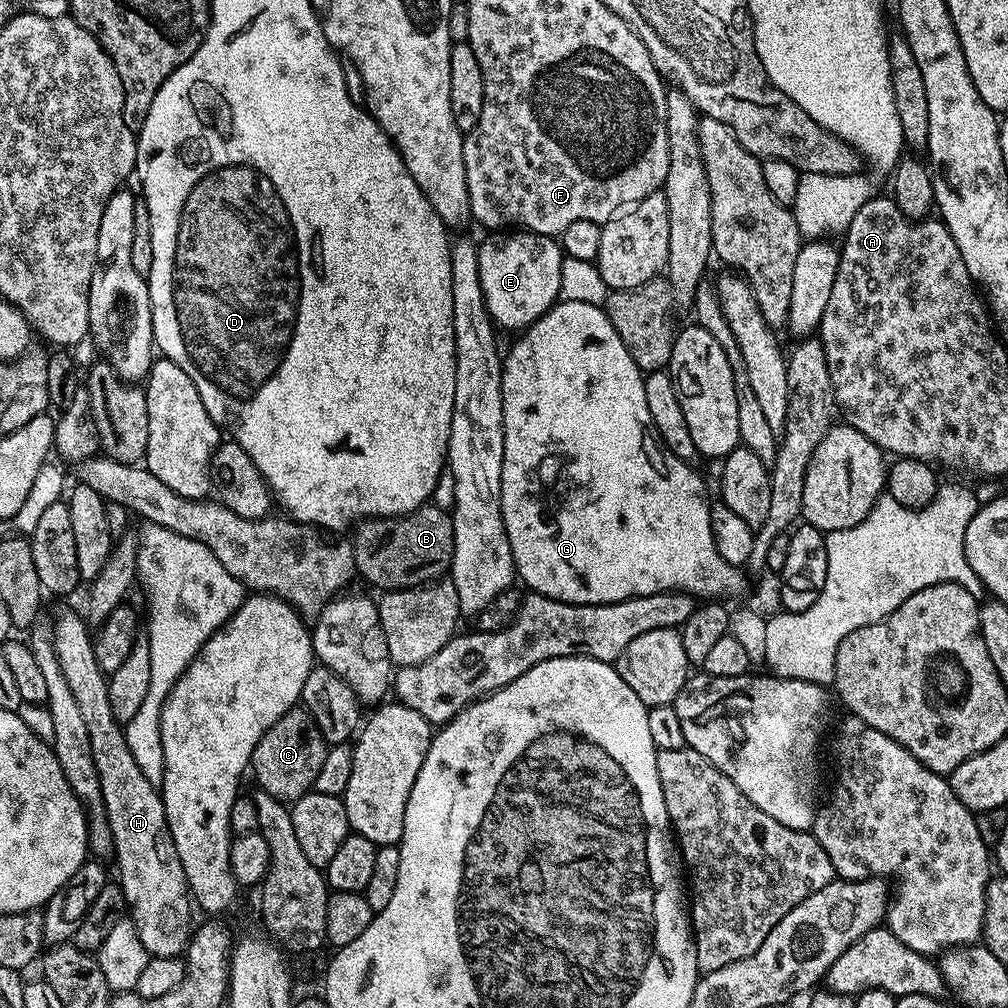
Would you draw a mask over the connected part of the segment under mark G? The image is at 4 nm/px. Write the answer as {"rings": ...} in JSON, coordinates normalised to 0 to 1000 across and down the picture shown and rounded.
{"rings":[[[556,298],[513,333],[516,334],[512,342],[502,349],[498,357],[500,449],[496,479],[498,514],[506,538],[508,558],[512,561],[512,571],[520,574],[527,586],[563,599],[608,599],[654,587],[681,587],[688,593],[697,593],[702,587],[702,531],[706,529],[704,496],[698,493],[698,480],[693,470],[685,465],[687,463],[680,457],[661,451],[647,424],[645,407],[641,404],[640,370],[636,369],[629,355],[625,355],[621,343],[617,343],[617,335],[613,335],[598,305]]]}

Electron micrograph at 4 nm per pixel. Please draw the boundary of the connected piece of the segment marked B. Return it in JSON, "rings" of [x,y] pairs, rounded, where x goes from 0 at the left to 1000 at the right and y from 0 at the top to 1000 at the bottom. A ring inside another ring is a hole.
{"rings":[[[426,498],[403,512],[362,516],[352,525],[353,566],[381,587],[415,583],[436,576],[448,562],[450,526],[448,513]]]}

